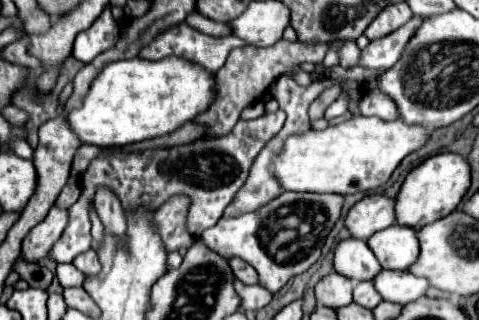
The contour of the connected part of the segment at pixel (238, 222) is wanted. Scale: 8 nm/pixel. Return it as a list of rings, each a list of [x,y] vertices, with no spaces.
[[[283,192],[263,208],[239,218],[221,218],[205,230],[199,240],[219,256],[239,256],[259,274],[259,286],[271,294],[279,292],[289,278],[309,270],[321,256],[323,240],[339,220],[343,196],[339,194],[303,194]]]

